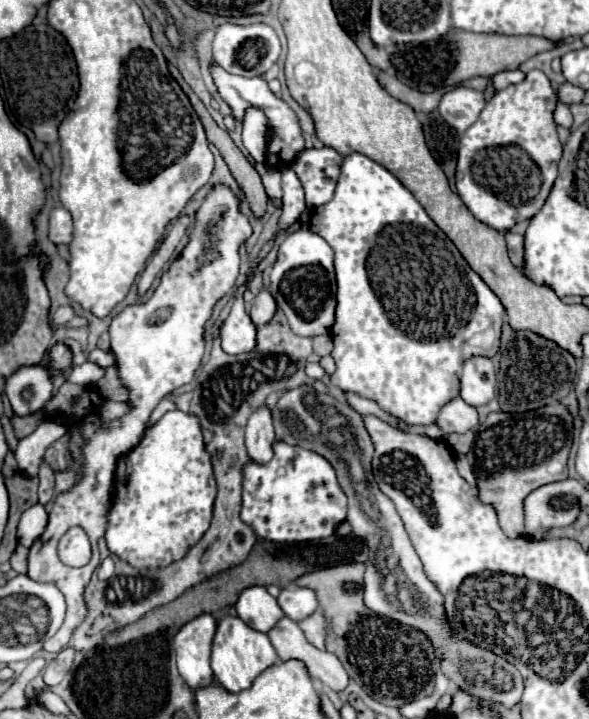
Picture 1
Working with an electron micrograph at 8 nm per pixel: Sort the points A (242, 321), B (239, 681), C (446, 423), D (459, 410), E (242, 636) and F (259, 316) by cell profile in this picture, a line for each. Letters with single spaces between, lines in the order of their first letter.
A
B E
C D
F

